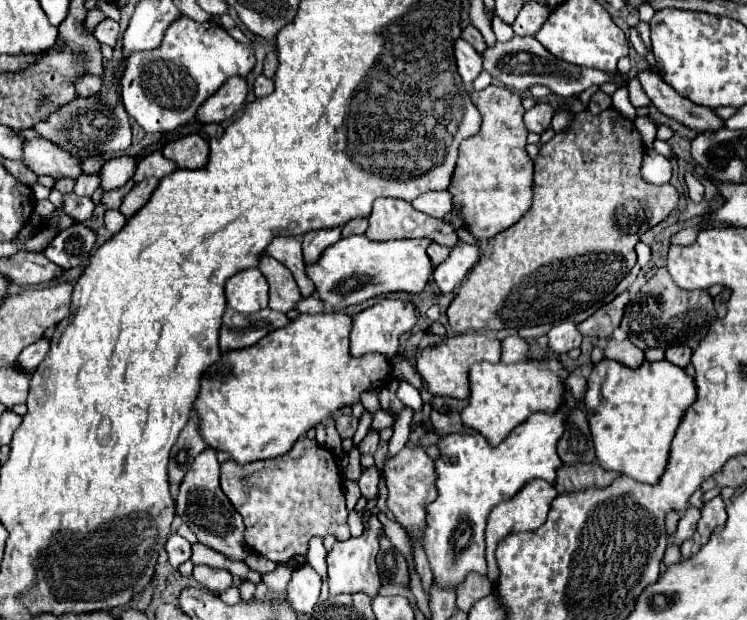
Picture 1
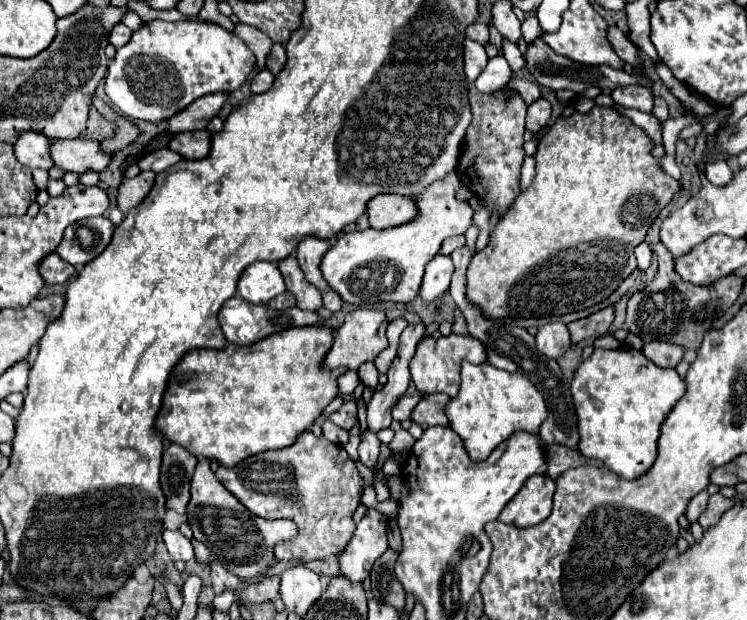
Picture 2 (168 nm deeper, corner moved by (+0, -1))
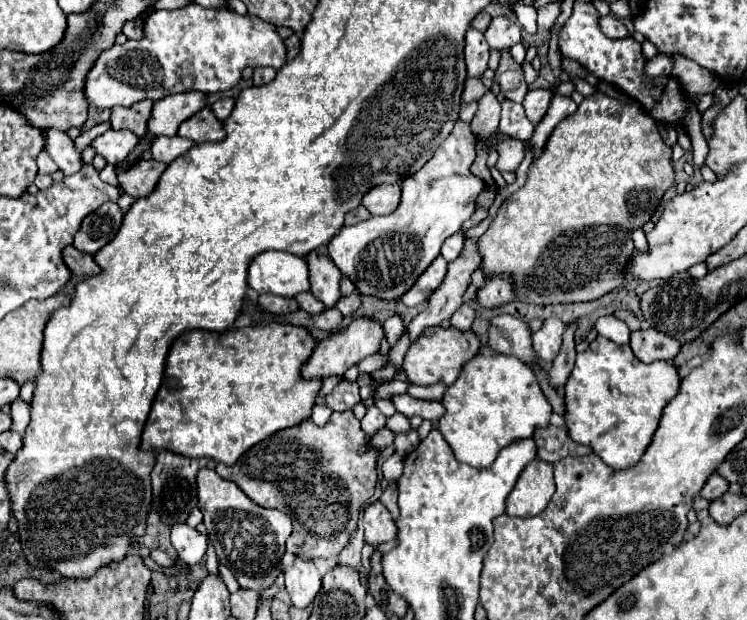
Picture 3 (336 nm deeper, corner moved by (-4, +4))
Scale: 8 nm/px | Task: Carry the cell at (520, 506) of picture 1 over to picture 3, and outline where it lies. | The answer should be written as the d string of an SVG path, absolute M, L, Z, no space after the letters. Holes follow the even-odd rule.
M532 461L516 481L506 499L506 513L512 517L534 517L546 509L554 495L552 465L546 461Z

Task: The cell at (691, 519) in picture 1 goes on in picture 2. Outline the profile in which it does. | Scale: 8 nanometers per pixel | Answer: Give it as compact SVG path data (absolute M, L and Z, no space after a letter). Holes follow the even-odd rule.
M702 490L702 492L696 494L696 496L690 500L690 504L688 504L688 510L686 510L688 520L690 520L690 522L696 522L698 516L706 510L706 504L708 504L708 492Z

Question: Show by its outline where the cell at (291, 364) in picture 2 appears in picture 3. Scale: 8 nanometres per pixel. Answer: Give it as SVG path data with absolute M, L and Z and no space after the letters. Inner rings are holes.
M288 323L250 325L244 329L230 329L226 333L188 331L180 335L170 347L164 381L152 403L140 447L154 451L170 449L184 457L196 459L208 457L224 465L236 463L236 459L240 459L248 447L260 443L268 435L310 419L322 379L300 377L300 367L306 363L306 359L310 359L314 349L316 339L310 335L310 331Z

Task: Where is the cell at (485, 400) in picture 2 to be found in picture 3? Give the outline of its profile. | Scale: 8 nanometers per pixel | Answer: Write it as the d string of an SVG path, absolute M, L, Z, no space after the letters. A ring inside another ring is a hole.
M476 355L474 359L464 363L460 377L452 387L448 387L448 391L442 397L442 403L446 407L446 413L436 427L450 443L456 459L472 467L490 467L502 447L510 445L516 439L532 437L534 431L540 427L548 427L552 415L552 407L542 395L534 371L528 365L524 365L520 359L506 355Z

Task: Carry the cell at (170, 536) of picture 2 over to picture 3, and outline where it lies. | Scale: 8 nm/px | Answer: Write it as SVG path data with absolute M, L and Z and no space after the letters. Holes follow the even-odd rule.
M172 525L172 545L178 551L178 559L192 565L198 563L206 553L206 535L198 533L190 525Z

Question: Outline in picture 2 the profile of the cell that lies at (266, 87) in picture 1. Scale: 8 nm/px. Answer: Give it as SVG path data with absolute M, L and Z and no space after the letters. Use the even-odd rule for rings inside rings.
M262 70L252 80L252 92L254 94L262 94L262 92L270 90L272 84L274 84L274 74L270 70Z

